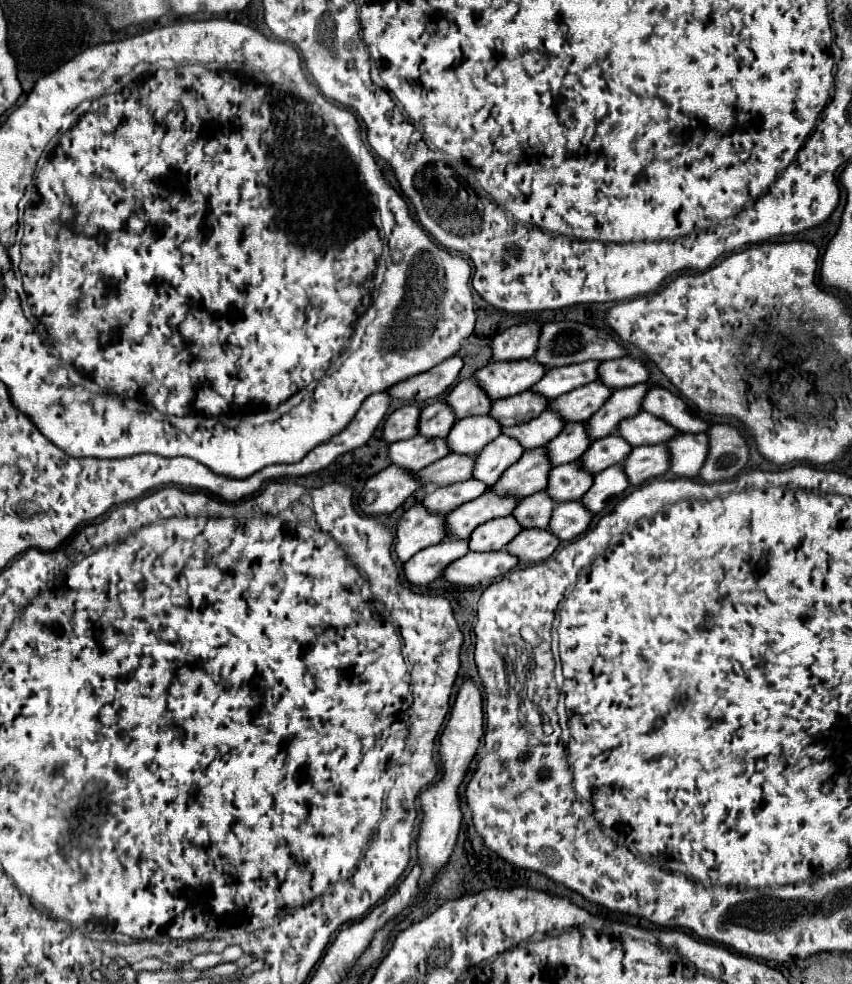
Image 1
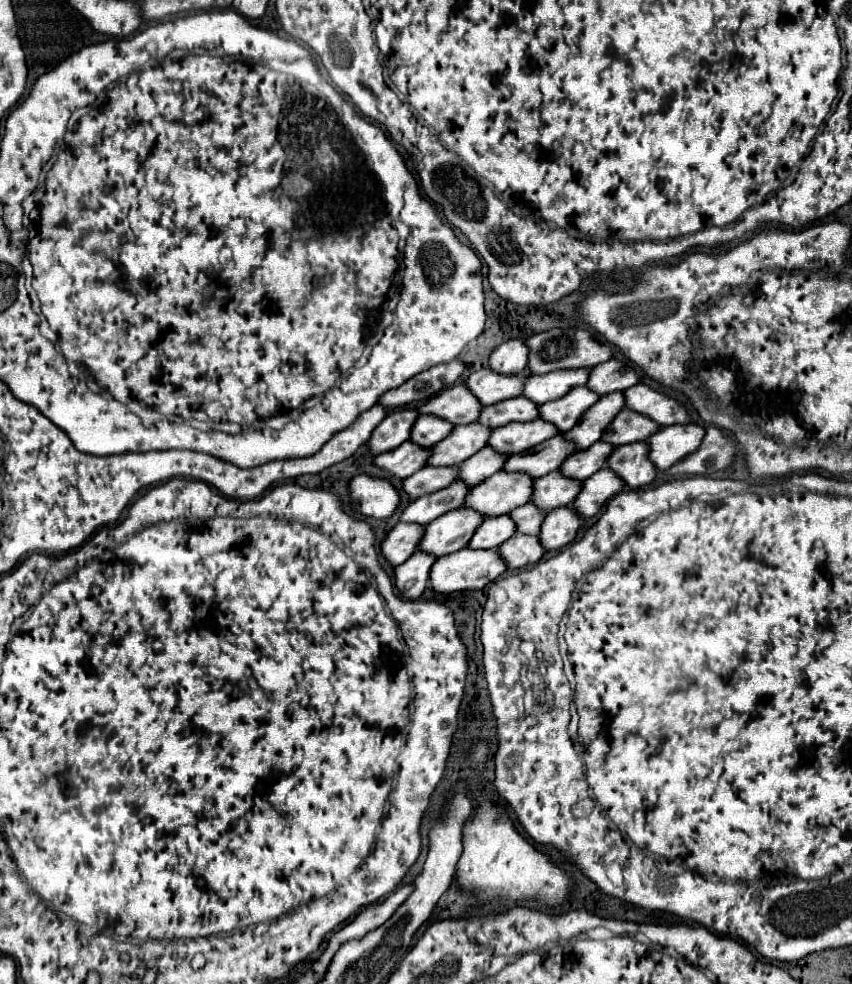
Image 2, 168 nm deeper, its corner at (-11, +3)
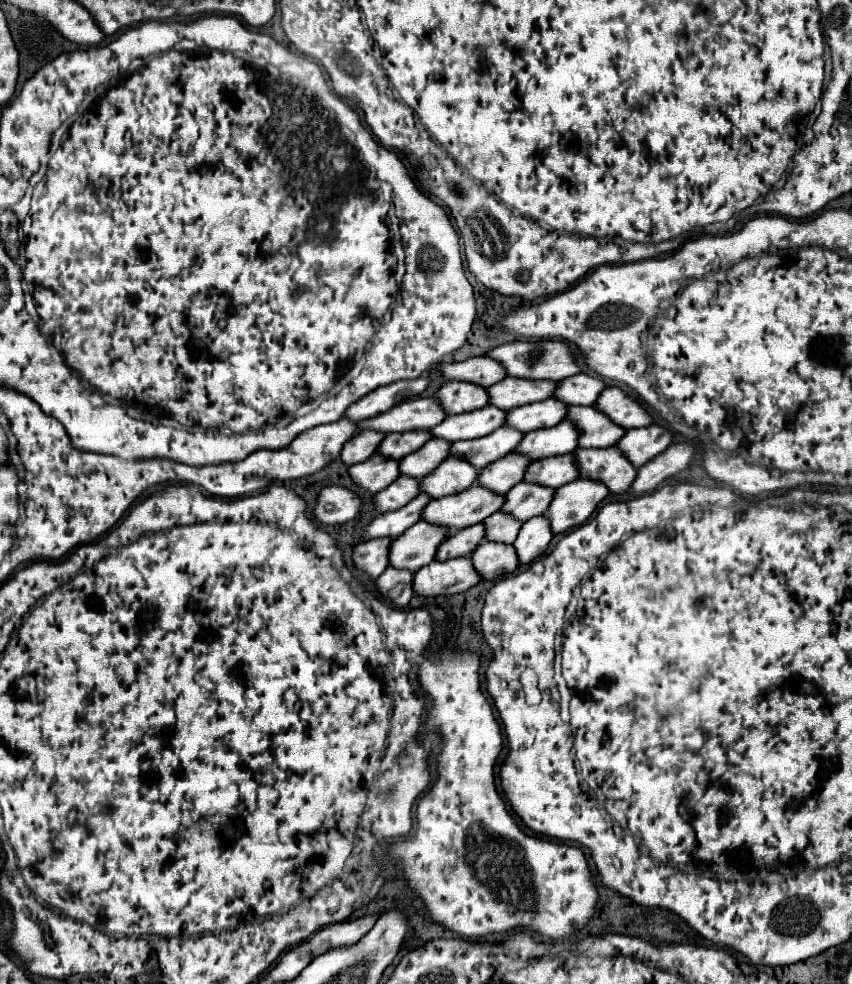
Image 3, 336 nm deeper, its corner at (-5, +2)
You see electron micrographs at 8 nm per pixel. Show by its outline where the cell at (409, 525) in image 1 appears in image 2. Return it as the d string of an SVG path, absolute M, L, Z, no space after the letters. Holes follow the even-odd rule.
M398 522L388 536L384 538L384 542L380 544L382 556L392 564L398 566L402 562L406 562L418 546L418 540L422 538L422 530L424 526L420 524L406 524L406 522Z

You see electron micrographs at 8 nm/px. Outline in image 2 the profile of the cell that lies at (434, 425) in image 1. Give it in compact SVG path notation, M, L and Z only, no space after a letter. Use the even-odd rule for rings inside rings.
M418 416L412 430L410 430L410 442L422 446L422 448L430 448L434 444L438 444L440 440L444 440L450 432L452 432L452 424L436 418L436 416Z

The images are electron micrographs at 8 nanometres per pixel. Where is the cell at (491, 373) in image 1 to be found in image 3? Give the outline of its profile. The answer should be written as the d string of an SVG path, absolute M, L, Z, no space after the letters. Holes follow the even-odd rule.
M446 381L440 391L438 399L448 415L456 413L466 413L480 409L488 405L488 391L476 383L464 383L464 381Z

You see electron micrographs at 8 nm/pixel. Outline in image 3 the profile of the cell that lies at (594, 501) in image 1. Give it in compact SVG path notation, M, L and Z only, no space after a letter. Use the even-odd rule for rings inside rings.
M580 477L564 487L558 487L554 501L548 507L552 531L564 533L570 527L582 525L606 495L608 487L594 479Z

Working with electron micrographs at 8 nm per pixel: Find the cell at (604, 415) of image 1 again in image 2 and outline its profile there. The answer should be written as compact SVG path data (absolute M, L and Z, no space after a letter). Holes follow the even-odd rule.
M622 392L602 396L594 406L590 406L590 410L586 410L586 414L582 414L582 418L572 430L562 432L564 440L572 442L576 450L586 450L586 446L600 440L606 426L622 408L624 408Z

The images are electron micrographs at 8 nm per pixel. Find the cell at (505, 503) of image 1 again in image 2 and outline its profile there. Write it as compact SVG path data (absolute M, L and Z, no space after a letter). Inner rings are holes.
M450 510L424 528L418 550L432 554L436 558L458 552L468 544L474 530L482 524L482 520L484 516L474 510Z

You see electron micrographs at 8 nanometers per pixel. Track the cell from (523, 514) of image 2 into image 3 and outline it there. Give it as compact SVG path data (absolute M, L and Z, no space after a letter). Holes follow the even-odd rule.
M496 511L496 515L490 515L484 521L484 527L486 527L486 539L488 541L514 543L522 523L516 521L512 515L506 515L504 511Z

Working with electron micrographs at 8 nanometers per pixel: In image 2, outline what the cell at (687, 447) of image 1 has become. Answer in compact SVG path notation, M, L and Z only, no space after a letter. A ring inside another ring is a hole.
M698 424L660 426L658 432L644 442L648 444L648 458L658 470L668 470L672 464L694 452L704 438L704 428Z

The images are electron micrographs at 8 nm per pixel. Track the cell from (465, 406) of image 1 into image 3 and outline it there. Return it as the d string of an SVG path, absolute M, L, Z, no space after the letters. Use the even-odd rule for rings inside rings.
M418 397L408 399L384 415L376 415L368 421L360 421L360 429L376 429L382 433L392 431L414 431L414 429L430 429L440 425L446 419L444 409L436 397Z

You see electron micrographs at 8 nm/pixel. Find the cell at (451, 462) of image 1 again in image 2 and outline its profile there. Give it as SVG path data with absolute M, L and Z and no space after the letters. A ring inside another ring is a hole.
M424 466L422 470L418 470L410 478L406 478L402 482L402 488L412 500L416 500L420 496L426 496L430 492L438 492L438 490L450 486L454 480L456 480L456 466L450 466L450 468Z

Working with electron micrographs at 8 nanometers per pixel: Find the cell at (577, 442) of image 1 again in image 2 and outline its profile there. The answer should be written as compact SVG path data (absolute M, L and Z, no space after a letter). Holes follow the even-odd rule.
M554 436L538 446L534 450L526 450L522 454L512 454L506 458L502 470L504 472L522 472L528 474L530 478L540 478L546 476L562 464L562 460L570 454L574 454L574 446L570 442L562 442L560 436Z

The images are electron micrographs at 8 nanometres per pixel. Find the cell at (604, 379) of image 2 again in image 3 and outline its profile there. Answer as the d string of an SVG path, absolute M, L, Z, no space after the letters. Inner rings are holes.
M578 373L560 381L554 397L562 399L568 405L594 405L604 389L606 383L600 377Z

